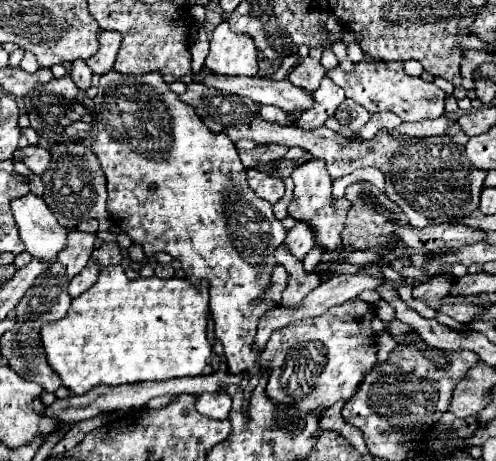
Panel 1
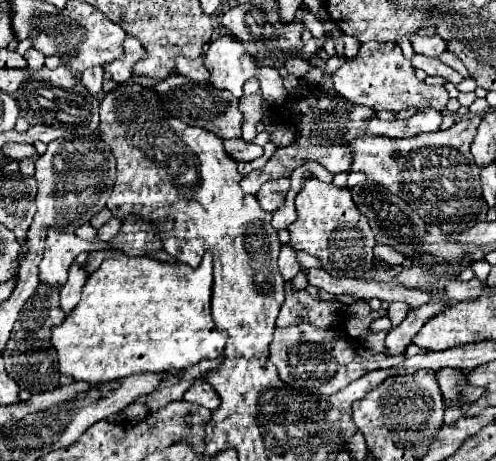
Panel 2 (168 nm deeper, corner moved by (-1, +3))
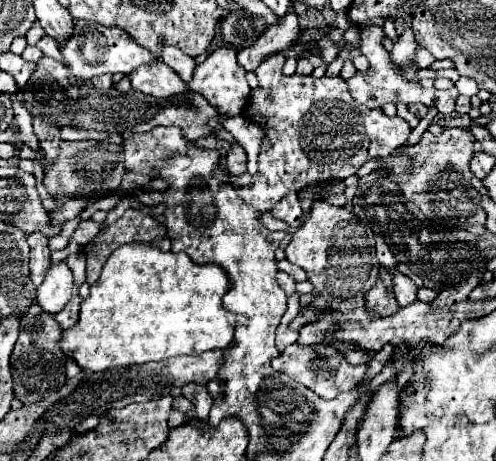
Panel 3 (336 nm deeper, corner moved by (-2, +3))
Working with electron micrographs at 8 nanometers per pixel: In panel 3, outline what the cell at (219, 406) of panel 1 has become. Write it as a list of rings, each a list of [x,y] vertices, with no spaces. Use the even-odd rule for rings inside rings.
[[[190,383],[190,385],[186,385],[182,389],[182,395],[194,403],[194,407],[196,407],[194,415],[200,421],[206,421],[208,419],[208,413],[210,413],[210,405],[214,403],[214,399],[210,397],[206,385],[194,385],[194,383]]]

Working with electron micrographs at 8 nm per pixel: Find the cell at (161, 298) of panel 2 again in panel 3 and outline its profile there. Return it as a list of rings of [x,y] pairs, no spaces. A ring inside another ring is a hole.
[[[122,245],[108,257],[98,281],[90,285],[90,295],[80,305],[78,325],[62,331],[60,349],[90,373],[224,349],[234,339],[236,325],[236,317],[222,309],[222,295],[228,287],[226,271],[214,263],[198,265],[186,253],[162,253],[150,245]]]

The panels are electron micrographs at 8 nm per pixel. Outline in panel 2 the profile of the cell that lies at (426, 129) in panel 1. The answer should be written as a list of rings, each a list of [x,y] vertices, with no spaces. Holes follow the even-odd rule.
[[[287,75],[283,79],[285,89],[287,89],[287,101],[283,105],[271,107],[271,117],[289,123],[289,119],[295,119],[295,141],[287,147],[277,147],[273,157],[267,161],[265,167],[251,171],[241,179],[241,189],[249,195],[257,195],[261,185],[271,179],[281,179],[281,177],[291,177],[291,173],[305,165],[307,161],[317,161],[321,163],[327,171],[341,173],[341,171],[351,171],[353,165],[353,155],[347,149],[347,145],[357,139],[357,137],[367,137],[367,135],[385,135],[385,137],[415,137],[419,133],[431,133],[439,131],[441,125],[441,113],[435,109],[421,109],[413,117],[405,121],[381,121],[375,111],[363,105],[345,105],[345,101],[333,101],[331,97],[337,95],[335,91],[323,91],[323,89],[297,89],[299,79],[295,75]]]

